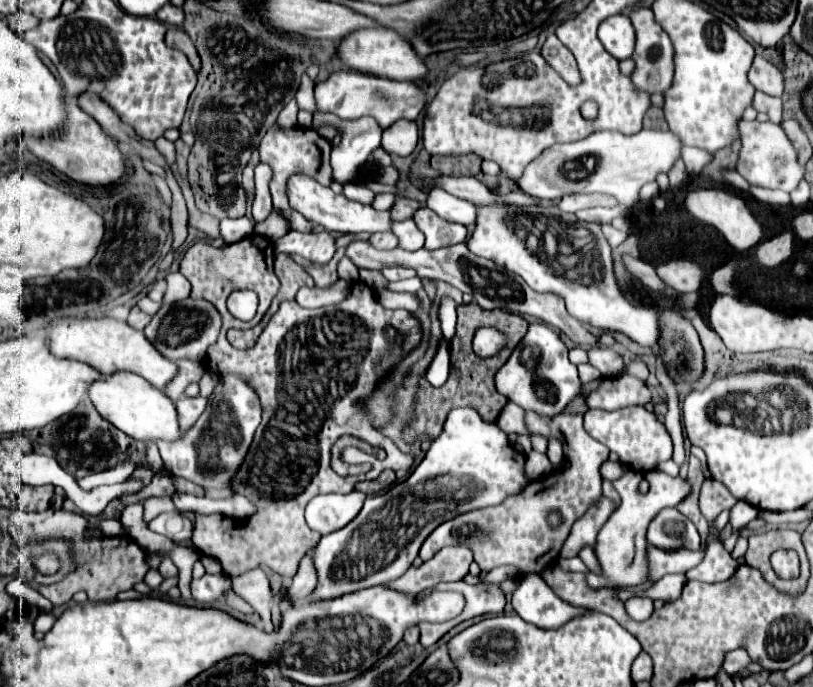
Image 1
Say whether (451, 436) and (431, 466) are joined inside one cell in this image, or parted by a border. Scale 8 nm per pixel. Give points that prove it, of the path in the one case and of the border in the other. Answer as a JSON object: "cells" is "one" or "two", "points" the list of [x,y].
{"cells":"one","points":[[450,456]]}

